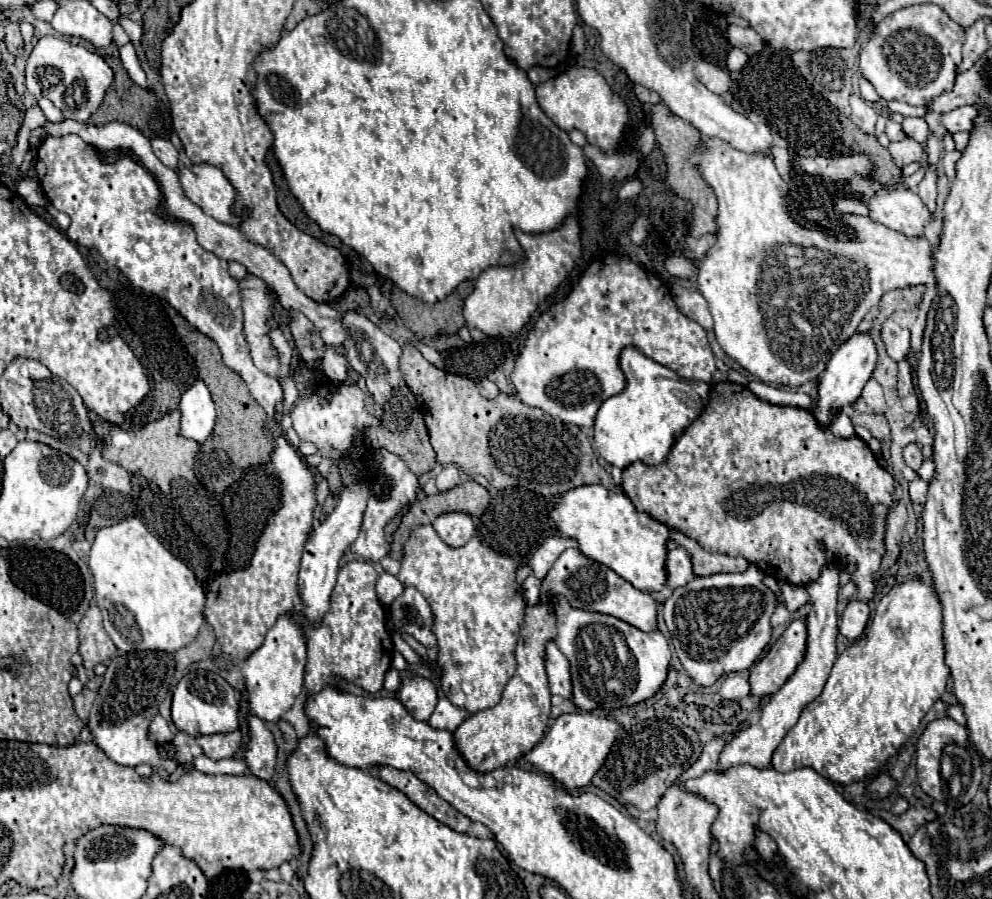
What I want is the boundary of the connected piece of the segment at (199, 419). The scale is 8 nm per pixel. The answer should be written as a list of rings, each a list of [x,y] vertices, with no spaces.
[[[195,382],[181,396],[181,434],[195,442],[205,442],[215,426],[215,408],[211,394],[203,382]]]

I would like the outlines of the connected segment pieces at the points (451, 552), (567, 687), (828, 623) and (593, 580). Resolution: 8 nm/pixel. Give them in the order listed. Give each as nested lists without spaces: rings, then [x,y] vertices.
[[[431,524],[417,526],[403,546],[401,570],[397,574],[403,586],[417,588],[429,602],[433,612],[433,634],[437,638],[437,664],[443,670],[441,682],[447,688],[447,698],[475,714],[485,708],[493,708],[501,700],[501,692],[507,680],[515,674],[515,646],[519,640],[521,624],[525,620],[525,598],[517,584],[519,564],[511,556],[503,556],[485,546],[479,536],[473,536],[465,546],[451,548],[445,544]]]
[[[547,644],[547,676],[549,676],[549,688],[551,694],[571,698],[573,694],[573,684],[571,684],[571,668],[569,660],[561,654],[561,650],[555,644]]]
[[[839,560],[827,562],[821,568],[819,578],[805,586],[809,592],[809,598],[811,598],[811,606],[813,606],[809,616],[807,616],[809,638],[807,638],[805,660],[801,662],[797,672],[785,682],[785,686],[771,698],[771,702],[761,710],[759,724],[743,728],[723,748],[721,758],[719,758],[719,766],[723,772],[733,768],[733,766],[739,766],[739,764],[751,764],[755,768],[769,768],[771,766],[771,754],[781,744],[781,740],[787,736],[787,732],[797,724],[801,710],[821,694],[825,680],[833,668],[833,662],[837,658],[837,652],[835,652],[835,638],[839,634],[837,632],[837,594],[839,594],[839,576],[843,570],[845,570],[843,562],[839,562]]]
[[[577,548],[565,550],[555,560],[555,564],[547,572],[547,576],[543,578],[541,602],[547,604],[555,596],[563,596],[565,600],[569,600],[569,604],[573,608],[615,616],[615,618],[625,620],[627,624],[631,624],[631,626],[635,626],[643,632],[651,632],[651,630],[657,628],[657,620],[655,620],[657,618],[657,604],[655,604],[653,596],[633,588],[627,580],[617,576],[607,566],[601,566],[601,564],[585,558]]]

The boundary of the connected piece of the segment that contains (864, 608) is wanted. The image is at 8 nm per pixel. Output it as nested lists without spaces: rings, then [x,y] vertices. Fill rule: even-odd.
[[[849,602],[847,608],[841,614],[841,622],[839,622],[839,632],[849,638],[849,640],[857,640],[869,620],[869,606],[865,602]]]

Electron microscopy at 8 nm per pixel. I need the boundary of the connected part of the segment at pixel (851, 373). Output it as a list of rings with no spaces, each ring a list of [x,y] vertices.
[[[857,332],[853,334],[827,362],[825,368],[825,376],[819,380],[819,388],[817,388],[817,396],[813,400],[813,408],[809,408],[809,412],[813,414],[813,418],[817,420],[817,424],[821,428],[827,428],[833,422],[833,416],[837,416],[837,412],[841,412],[843,406],[855,404],[855,400],[861,396],[863,386],[867,384],[867,380],[871,378],[871,372],[875,370],[875,362],[877,362],[877,352],[875,352],[875,344],[869,338],[869,334],[865,332]]]

